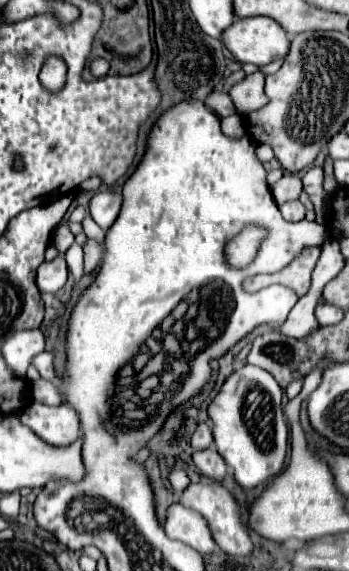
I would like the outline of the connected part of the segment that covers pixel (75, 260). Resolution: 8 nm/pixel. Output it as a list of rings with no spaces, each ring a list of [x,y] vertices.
[[[72,244],[70,250],[64,254],[64,258],[66,258],[66,262],[68,262],[70,272],[74,274],[74,280],[80,282],[80,278],[84,276],[84,272],[82,272],[82,246]]]

